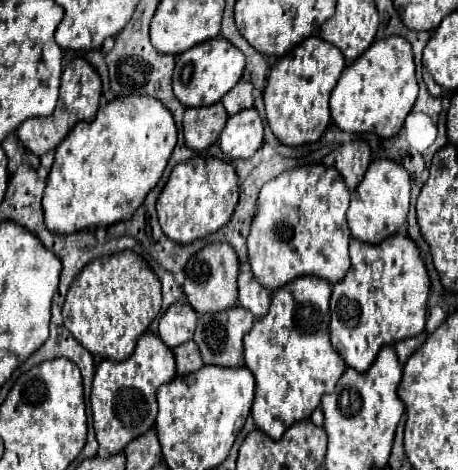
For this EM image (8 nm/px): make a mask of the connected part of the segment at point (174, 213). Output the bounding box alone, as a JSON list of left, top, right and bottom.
[156,156,238,244]

